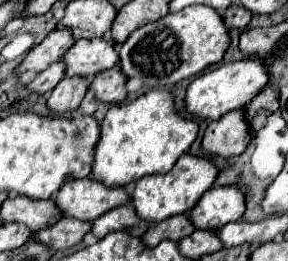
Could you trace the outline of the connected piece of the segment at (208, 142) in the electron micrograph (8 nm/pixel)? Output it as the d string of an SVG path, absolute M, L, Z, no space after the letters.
M242 109L226 113L226 117L212 121L202 137L202 151L210 157L234 157L240 155L250 137L246 137L246 121L242 121Z

